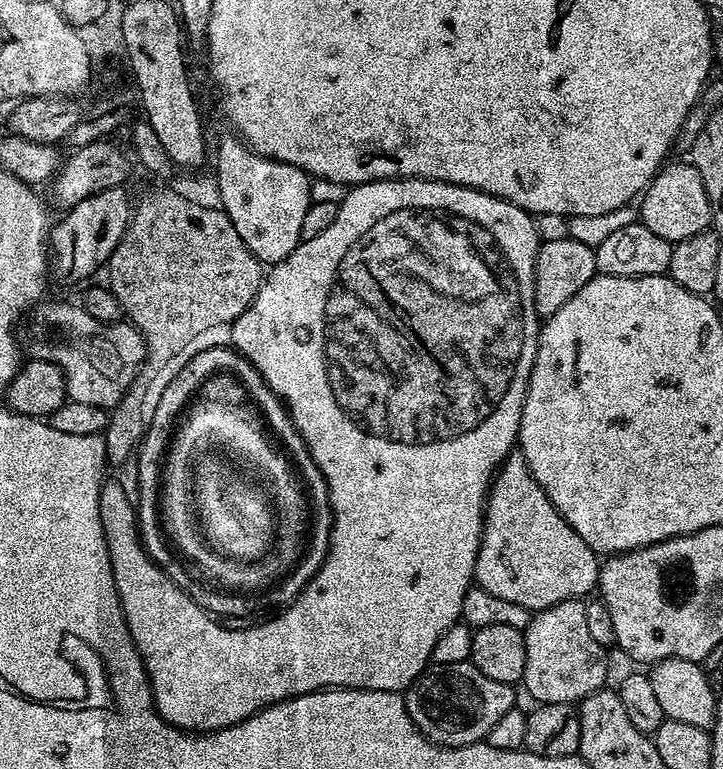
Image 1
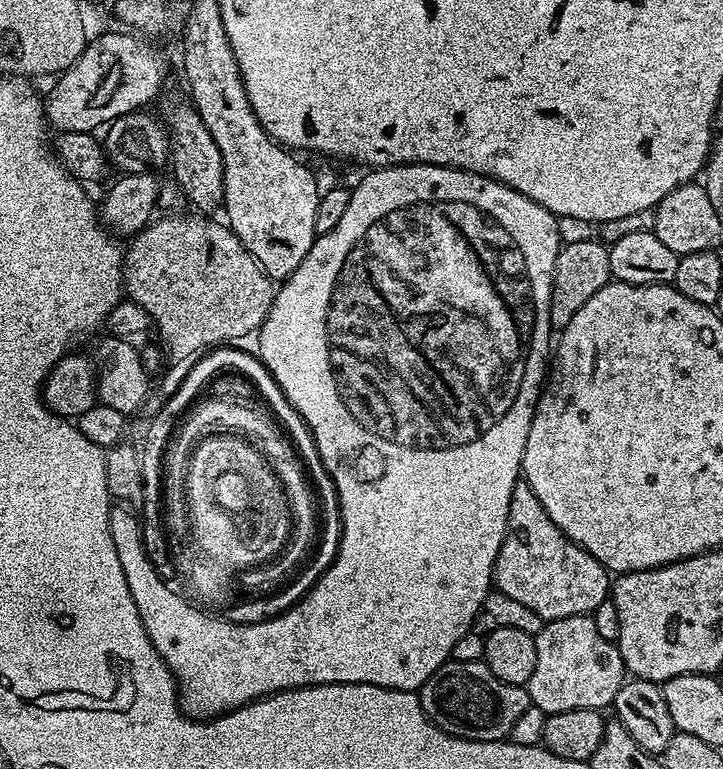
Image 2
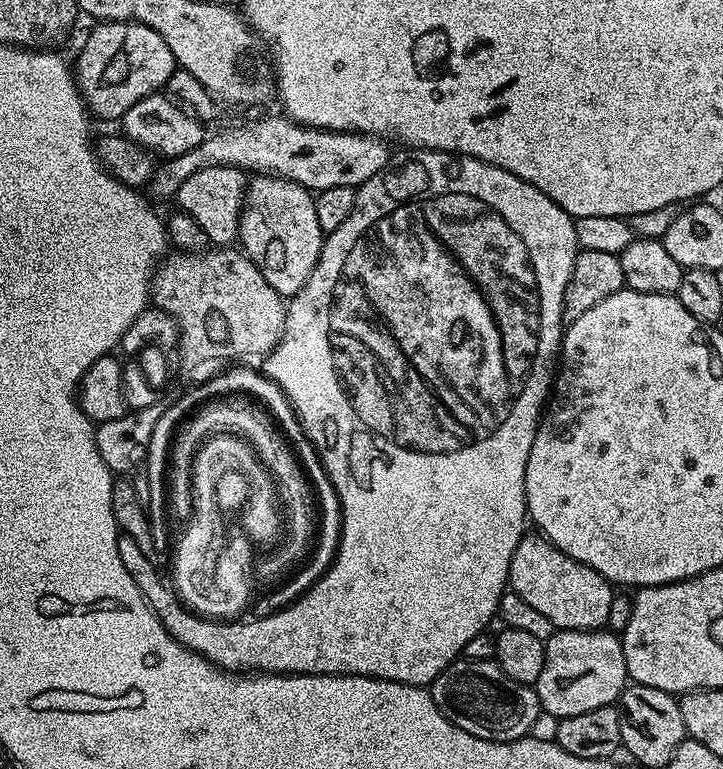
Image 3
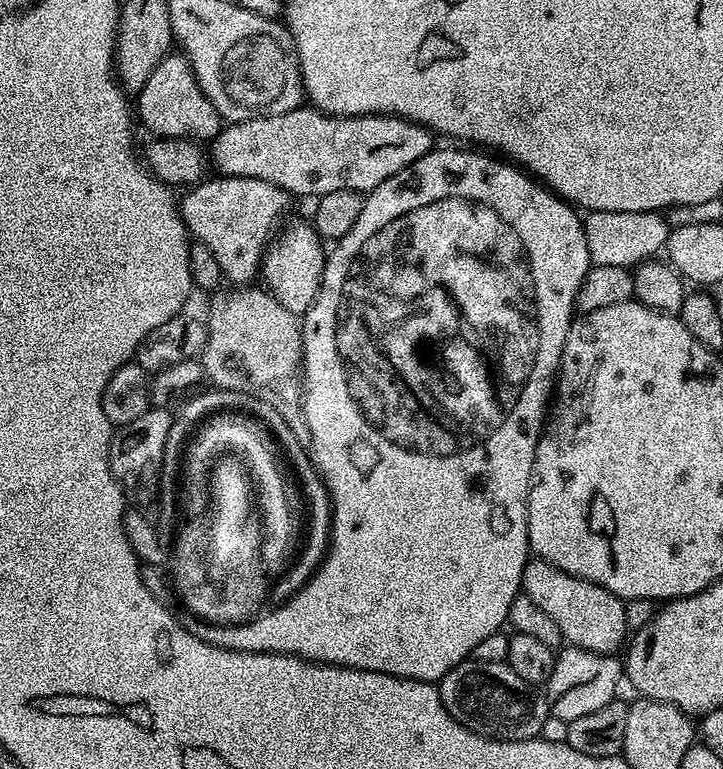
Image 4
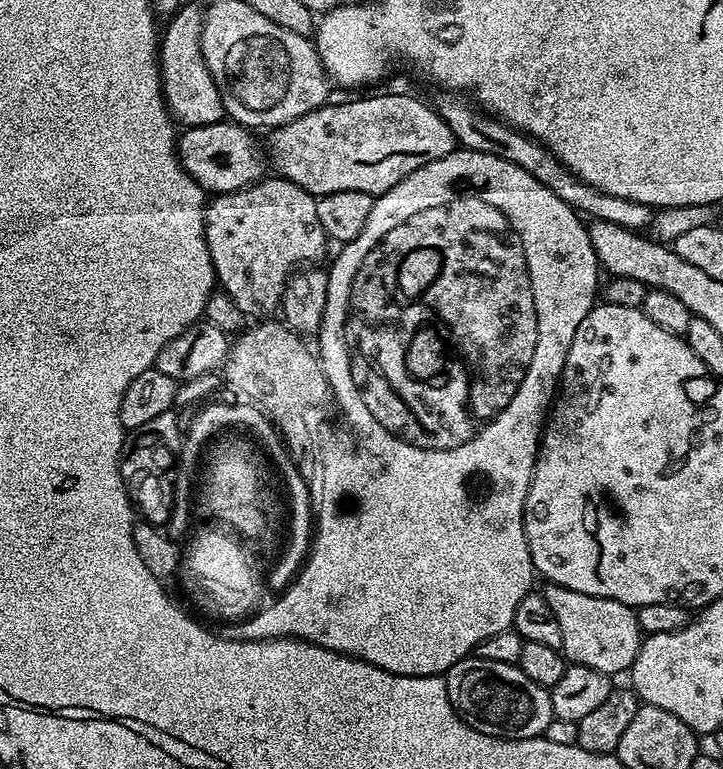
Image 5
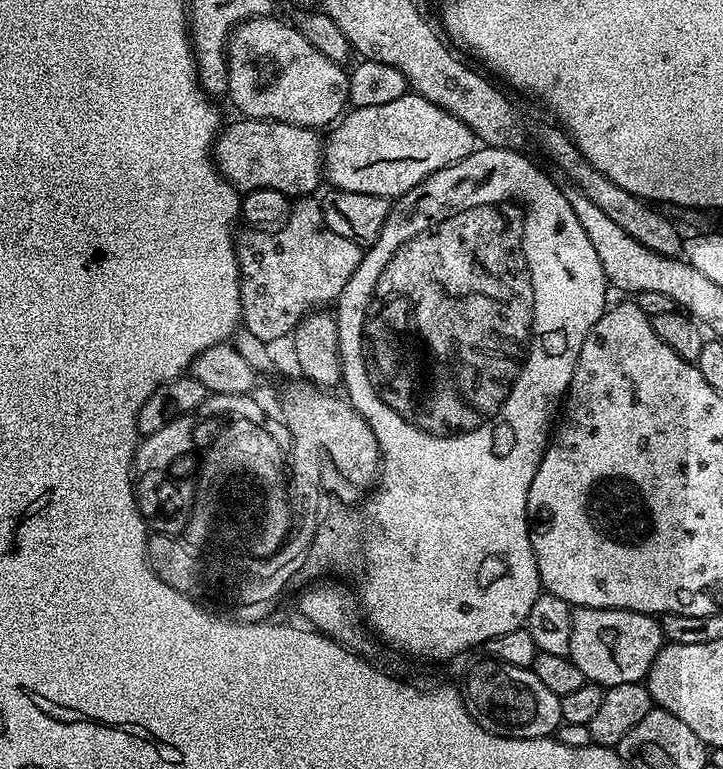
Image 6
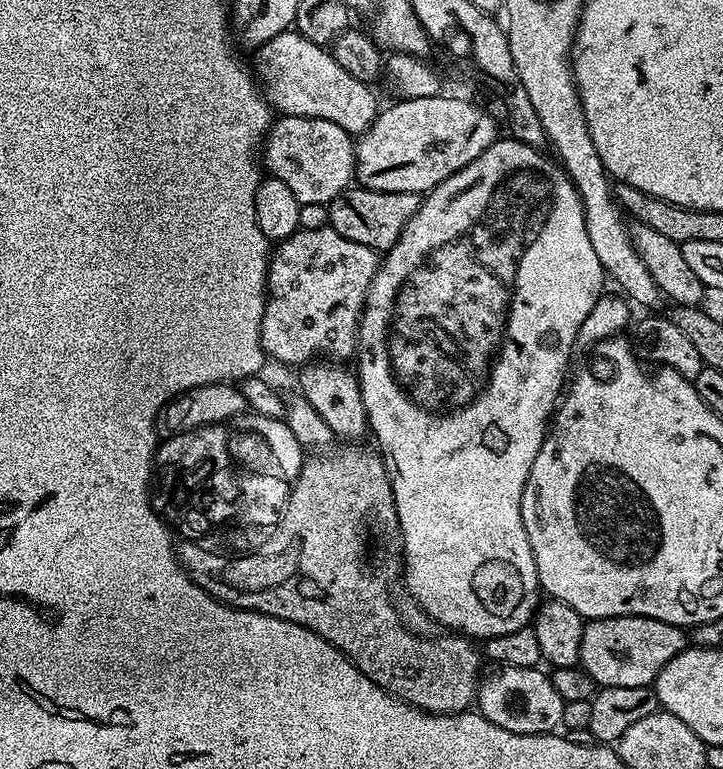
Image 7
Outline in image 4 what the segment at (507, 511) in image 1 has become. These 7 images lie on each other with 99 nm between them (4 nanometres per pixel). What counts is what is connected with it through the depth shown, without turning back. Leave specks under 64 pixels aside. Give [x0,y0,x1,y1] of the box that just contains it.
[522,558,629,654]

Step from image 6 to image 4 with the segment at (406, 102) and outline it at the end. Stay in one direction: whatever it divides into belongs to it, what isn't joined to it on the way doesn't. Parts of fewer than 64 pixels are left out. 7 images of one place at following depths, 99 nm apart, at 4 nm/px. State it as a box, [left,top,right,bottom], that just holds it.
[210,106,434,198]

